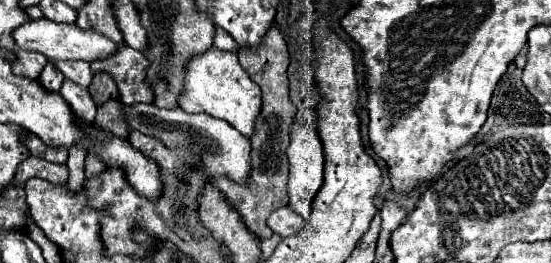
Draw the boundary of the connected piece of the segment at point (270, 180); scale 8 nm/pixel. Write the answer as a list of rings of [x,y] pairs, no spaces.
[[[270,24],[264,40],[258,46],[244,46],[238,50],[238,58],[242,68],[250,74],[250,78],[262,88],[262,98],[264,106],[256,122],[256,134],[250,138],[252,142],[252,170],[250,170],[250,186],[238,186],[226,178],[212,180],[214,186],[218,186],[232,204],[240,210],[242,220],[248,224],[248,228],[258,236],[258,238],[270,238],[272,230],[268,228],[268,216],[284,208],[288,204],[288,158],[286,158],[286,148],[290,144],[288,128],[294,122],[296,116],[296,106],[288,98],[288,78],[286,78],[286,68],[288,68],[288,46],[278,30],[276,24]]]

